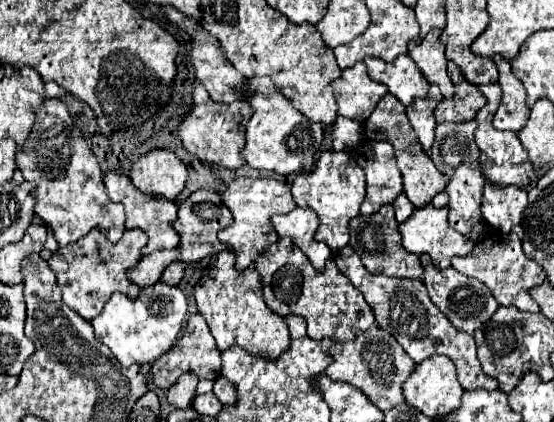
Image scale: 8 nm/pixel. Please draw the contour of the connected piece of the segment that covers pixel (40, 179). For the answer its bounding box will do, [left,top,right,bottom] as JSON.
[17,100,125,246]

